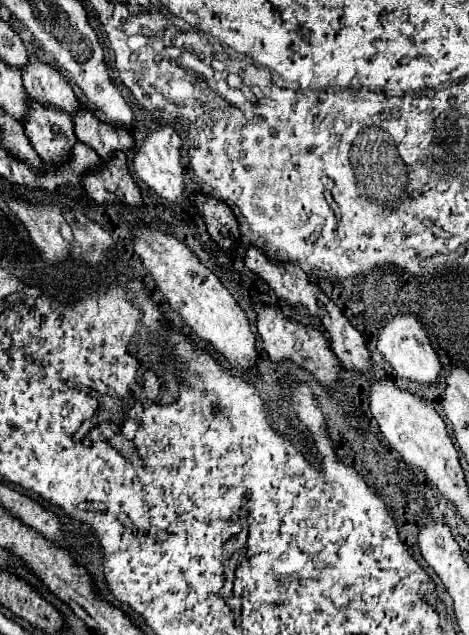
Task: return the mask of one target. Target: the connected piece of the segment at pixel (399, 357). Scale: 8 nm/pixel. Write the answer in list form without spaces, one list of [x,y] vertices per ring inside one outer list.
[[[397,314],[391,320],[387,320],[379,328],[377,336],[377,350],[385,356],[385,360],[393,366],[397,376],[409,378],[419,382],[421,386],[427,386],[427,382],[435,382],[439,372],[441,372],[441,362],[437,352],[431,348],[429,336],[423,330],[423,326],[417,322],[413,314]]]

